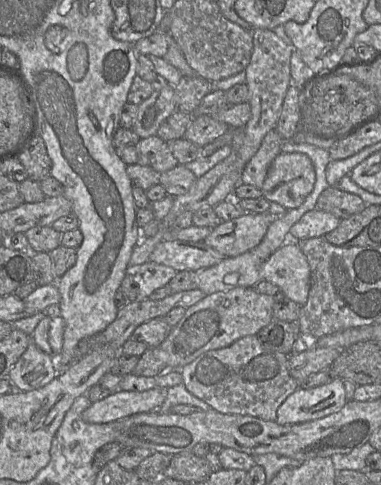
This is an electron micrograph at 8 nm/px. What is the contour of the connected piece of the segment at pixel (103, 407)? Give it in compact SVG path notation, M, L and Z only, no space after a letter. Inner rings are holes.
M157 386L144 392L115 391L106 398L92 403L92 405L82 413L82 419L88 423L105 424L131 415L151 412L158 409L164 403L166 398L165 390L166 389L161 389Z

